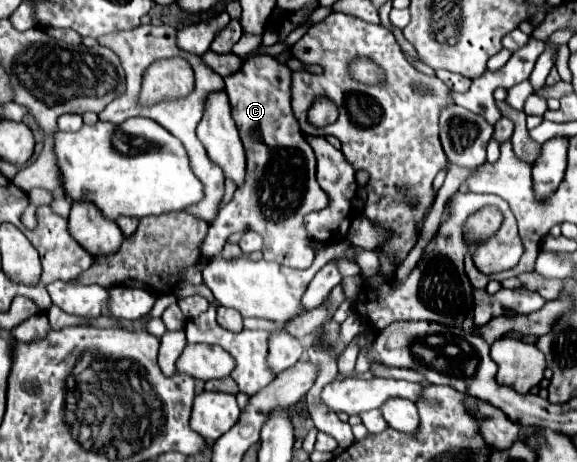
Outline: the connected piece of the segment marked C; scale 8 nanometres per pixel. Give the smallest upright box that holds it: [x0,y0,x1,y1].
[200,56,330,270]

